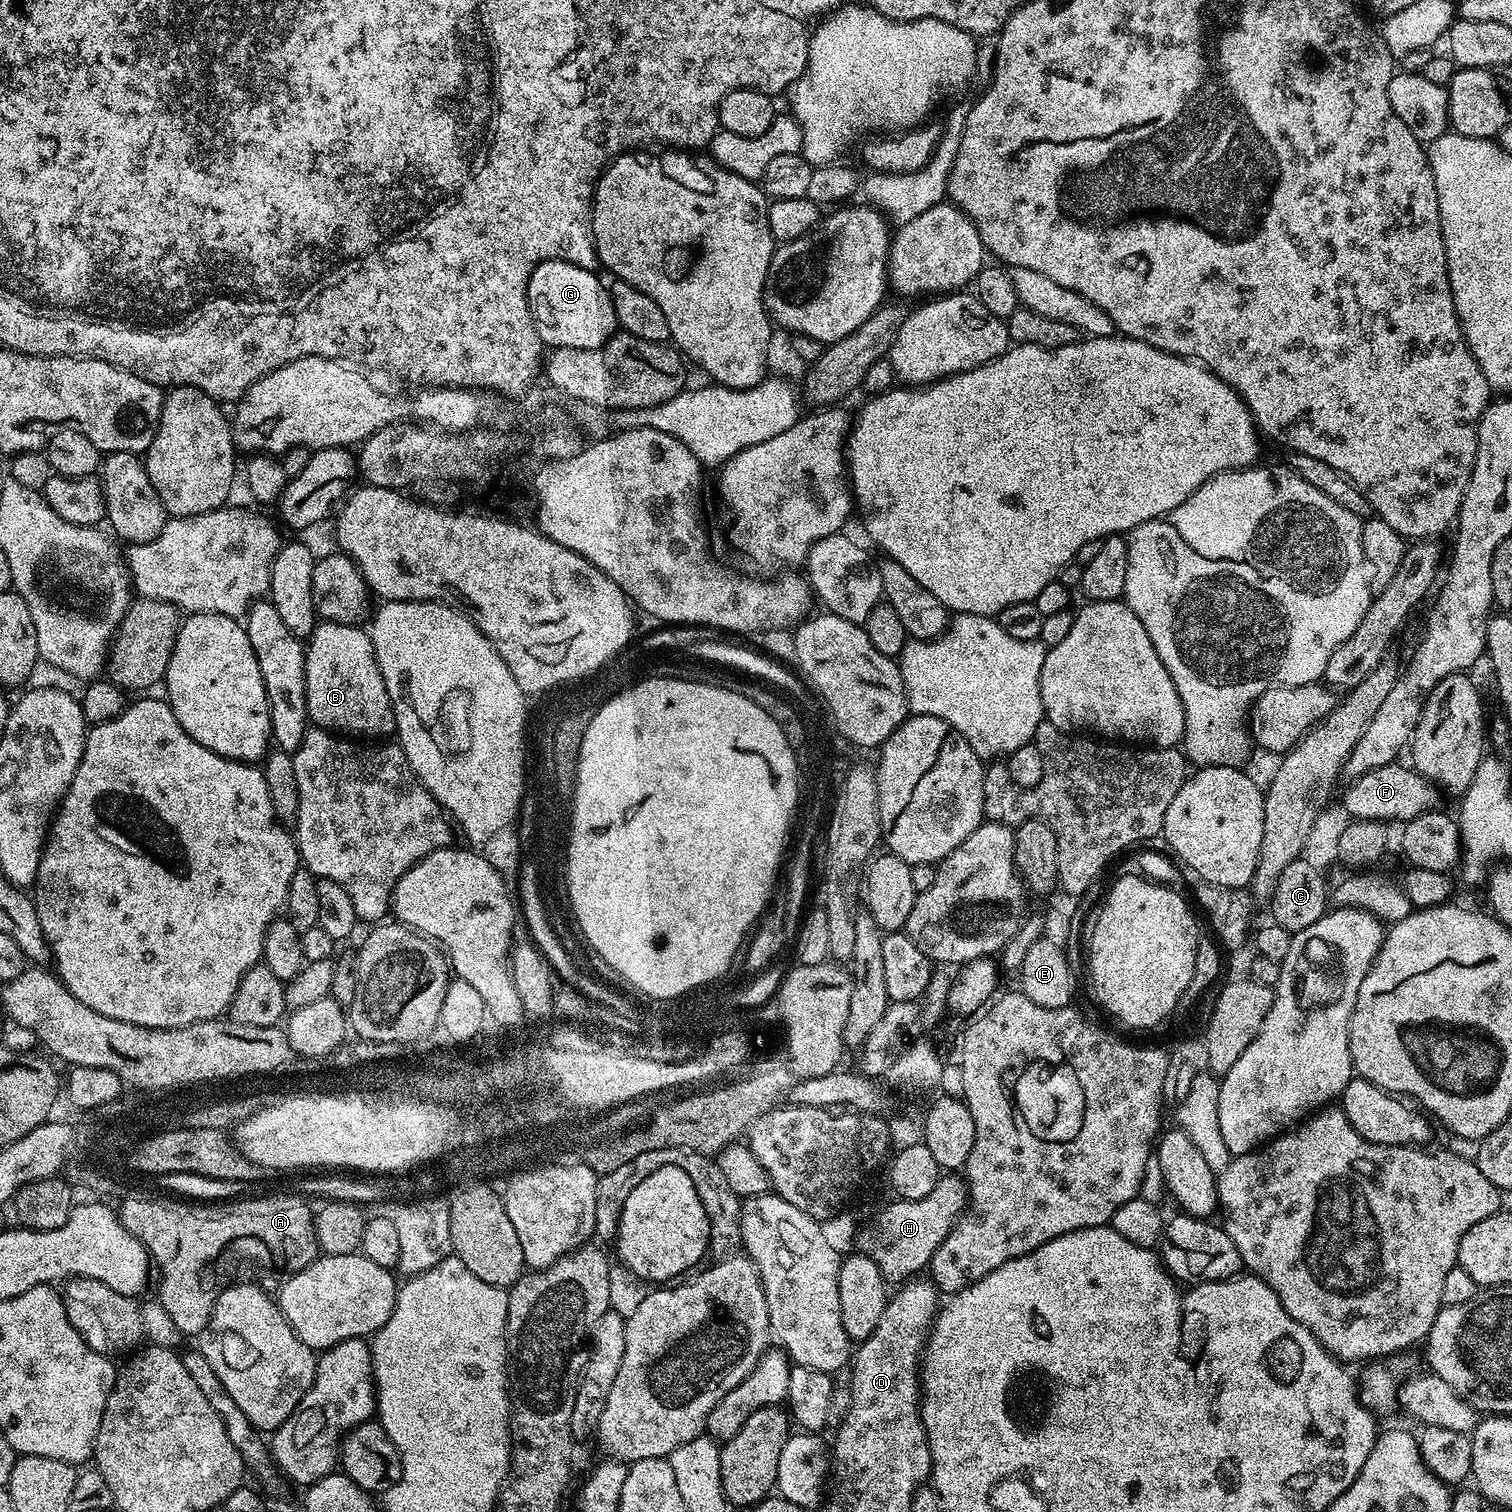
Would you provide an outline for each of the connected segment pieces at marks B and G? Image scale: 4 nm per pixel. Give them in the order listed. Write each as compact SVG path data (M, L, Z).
M317 623L305 647L307 710L315 727L360 738L395 733L396 716L373 646L371 635L359 625Z
M547 260L539 264L530 274L528 283L528 309L532 311L532 321L540 339L552 348L581 348L590 350L602 346L617 331L616 315L609 289L604 288L597 273L591 268L574 266L565 260Z

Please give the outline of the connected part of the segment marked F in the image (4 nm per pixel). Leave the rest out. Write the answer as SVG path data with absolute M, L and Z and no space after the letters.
M1400 762L1387 764L1378 770L1370 770L1366 774L1355 777L1349 784L1352 785L1344 792L1344 808L1349 812L1347 815L1354 820L1407 822L1437 807L1436 785L1411 767L1403 768Z

